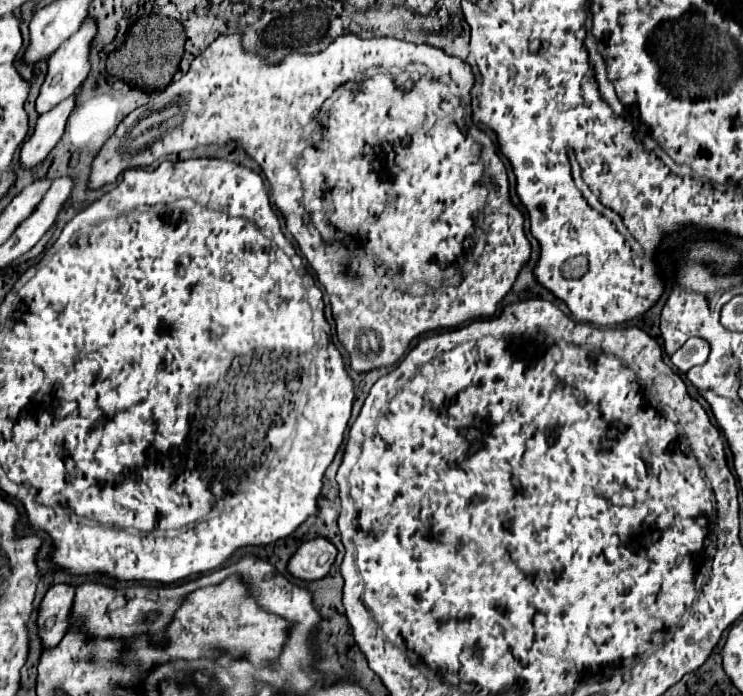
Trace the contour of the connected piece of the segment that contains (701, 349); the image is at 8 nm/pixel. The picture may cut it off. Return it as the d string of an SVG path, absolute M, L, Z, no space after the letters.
M689 340L679 352L675 352L671 356L671 362L679 368L679 372L685 374L689 368L703 364L707 360L709 352L710 346L703 340Z

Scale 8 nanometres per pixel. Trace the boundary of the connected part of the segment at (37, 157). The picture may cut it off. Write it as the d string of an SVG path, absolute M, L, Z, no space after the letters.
M69 96L67 100L57 104L57 108L53 108L51 112L39 116L33 136L27 142L23 142L23 146L21 146L21 152L19 152L21 168L31 170L47 158L47 154L61 140L73 106L75 106L75 96Z

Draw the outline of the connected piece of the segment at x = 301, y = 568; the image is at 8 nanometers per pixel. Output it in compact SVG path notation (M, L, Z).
M315 538L299 546L299 550L287 562L287 570L297 580L319 580L327 576L335 556L337 548L327 538Z

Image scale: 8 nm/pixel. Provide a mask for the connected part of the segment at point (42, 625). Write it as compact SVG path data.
M57 584L51 586L49 592L45 594L45 598L39 604L39 612L37 612L37 636L41 638L43 650L45 648L55 648L67 628L67 618L69 618L69 610L73 606L73 596L75 596L75 586L67 586L67 584Z

